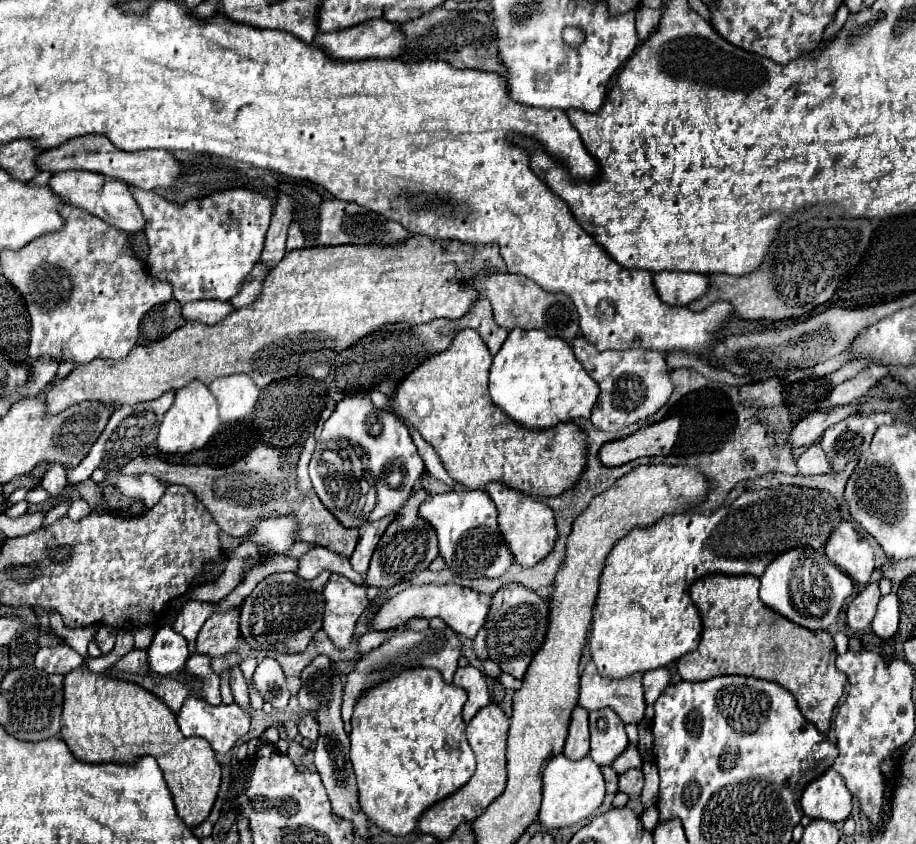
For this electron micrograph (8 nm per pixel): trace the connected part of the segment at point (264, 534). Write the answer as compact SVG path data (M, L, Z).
M292 516L276 518L276 520L268 518L268 520L256 522L256 528L254 528L250 540L256 540L258 544L264 544L264 546L272 548L276 554L284 554L286 552L286 556L298 558L308 548L312 548L312 544L296 542L294 534L296 534L296 520Z

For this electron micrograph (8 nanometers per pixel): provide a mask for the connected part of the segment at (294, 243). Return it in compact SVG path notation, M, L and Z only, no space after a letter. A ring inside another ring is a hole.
M294 222L294 224L290 224L290 230L288 230L286 250L296 250L296 248L304 248L304 234L302 234L300 226Z

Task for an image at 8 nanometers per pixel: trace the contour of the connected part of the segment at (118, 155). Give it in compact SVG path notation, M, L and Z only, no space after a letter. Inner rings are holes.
M82 136L66 142L60 148L52 148L42 152L36 158L36 168L44 172L62 172L62 170L88 170L88 172L98 172L108 178L122 180L130 186L142 188L142 190L154 190L158 186L168 188L174 184L174 180L180 174L180 162L164 150L148 150L148 152L124 152L116 148L106 136Z

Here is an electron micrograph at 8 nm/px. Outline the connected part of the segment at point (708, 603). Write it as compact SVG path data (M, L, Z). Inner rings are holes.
M708 574L690 586L690 598L702 618L702 640L694 652L676 660L678 674L690 682L720 674L742 674L778 682L796 698L800 712L826 734L846 684L846 674L834 666L836 650L832 636L826 630L806 630L762 604L758 586L760 580L754 576L726 574Z

